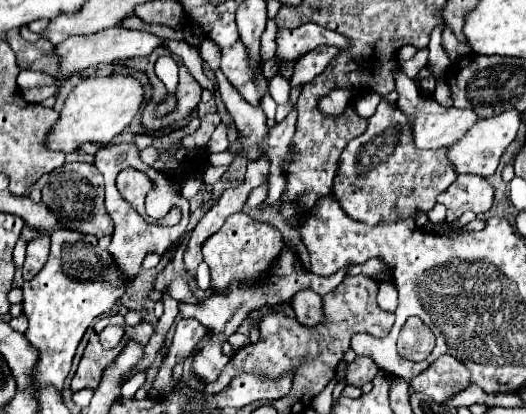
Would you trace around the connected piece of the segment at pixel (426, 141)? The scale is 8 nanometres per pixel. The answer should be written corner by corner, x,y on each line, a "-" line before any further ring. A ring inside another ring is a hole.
399,71
395,75
395,91
399,93
397,105
405,113
411,123
413,123
413,139
415,146
419,149
438,149
440,147
449,147
473,127
473,123
479,121
475,111
461,111
457,107
443,107
435,99
423,99
419,95
419,89
413,79
405,75
405,71

